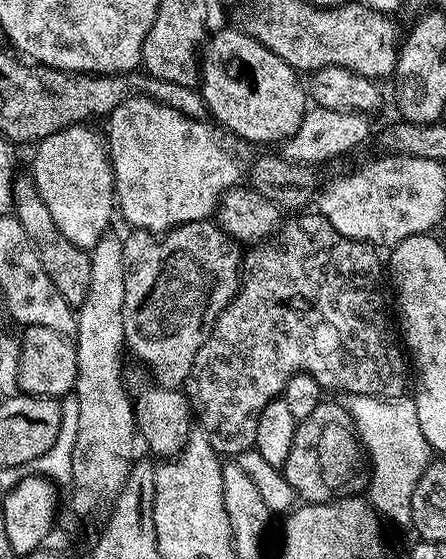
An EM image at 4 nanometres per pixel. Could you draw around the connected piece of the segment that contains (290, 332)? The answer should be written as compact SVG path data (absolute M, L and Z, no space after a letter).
M313 214L313 216L300 216L296 220L296 224L288 224L288 222L281 223L278 231L269 239L267 242L263 244L255 245L251 249L252 252L247 253L246 256L246 271L242 276L242 283L240 286L240 291L237 292L234 299L228 304L228 308L226 310L222 310L222 314L220 317L216 319L216 325L212 327L212 332L208 336L208 340L202 346L202 350L198 350L198 354L194 358L194 366L190 370L190 374L188 375L188 379L186 381L186 395L188 397L189 405L194 413L195 419L198 421L200 419L200 424L198 424L199 431L203 432L205 438L210 442L210 446L214 446L214 450L219 452L221 457L224 458L235 458L241 456L243 452L253 451L256 447L256 435L258 434L258 418L262 418L262 410L266 410L266 406L270 403L271 400L277 399L283 393L284 387L286 386L286 382L290 379L294 374L298 374L299 372L305 372L306 374L310 374L313 376L317 382L320 383L321 389L328 390L328 388L333 388L336 392L344 392L343 394L354 394L354 395L372 395L372 396L380 396L380 397L390 397L390 396L403 396L405 395L406 389L404 387L409 387L410 384L410 368L406 363L406 352L402 347L401 341L398 339L398 332L392 329L392 324L388 321L388 312L384 309L384 292L380 289L380 272L382 276L382 256L379 256L377 249L373 247L373 245L365 244L362 240L351 240L350 238L346 238L342 234L338 234L338 230L334 230L334 226L330 226L330 222L325 216L321 216L319 214Z

